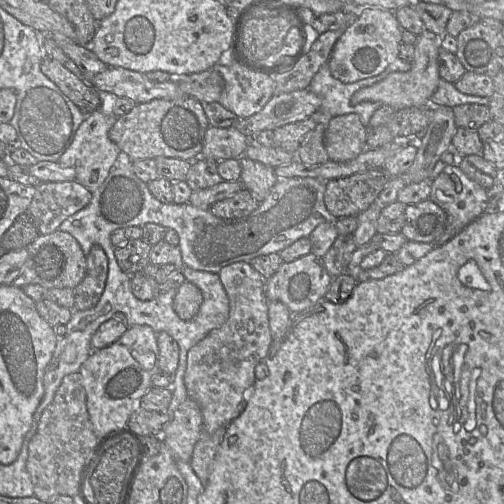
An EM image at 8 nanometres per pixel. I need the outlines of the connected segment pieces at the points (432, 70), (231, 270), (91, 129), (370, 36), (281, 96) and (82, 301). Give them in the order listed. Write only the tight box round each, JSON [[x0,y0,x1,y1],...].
[[351,29,440,110],[184,262,272,433],[58,109,121,193],[328,7,402,83],[233,89,322,139],[74,245,108,310]]

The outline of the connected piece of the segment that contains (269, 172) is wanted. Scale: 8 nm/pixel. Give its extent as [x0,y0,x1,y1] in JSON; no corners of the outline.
[240,156,279,202]

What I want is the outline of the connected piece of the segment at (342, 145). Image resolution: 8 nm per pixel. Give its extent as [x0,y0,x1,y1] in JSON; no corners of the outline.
[325,113,367,162]

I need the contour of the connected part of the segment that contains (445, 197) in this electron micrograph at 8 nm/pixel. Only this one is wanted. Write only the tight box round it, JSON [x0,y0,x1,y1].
[429,165,488,246]

